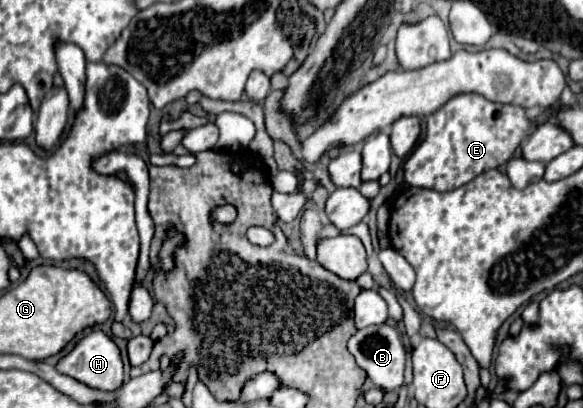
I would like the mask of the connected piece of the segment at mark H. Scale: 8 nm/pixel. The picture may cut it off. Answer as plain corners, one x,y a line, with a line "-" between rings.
94,329
90,331
88,335
84,335
76,347
66,353
58,363
56,363
56,369
68,377
74,377
76,381
88,385
88,387
94,387
94,389
106,389
106,391
112,391
112,389
118,389
122,385
122,379
124,379
124,365
122,365
122,357
120,357
120,349
118,345
100,329

